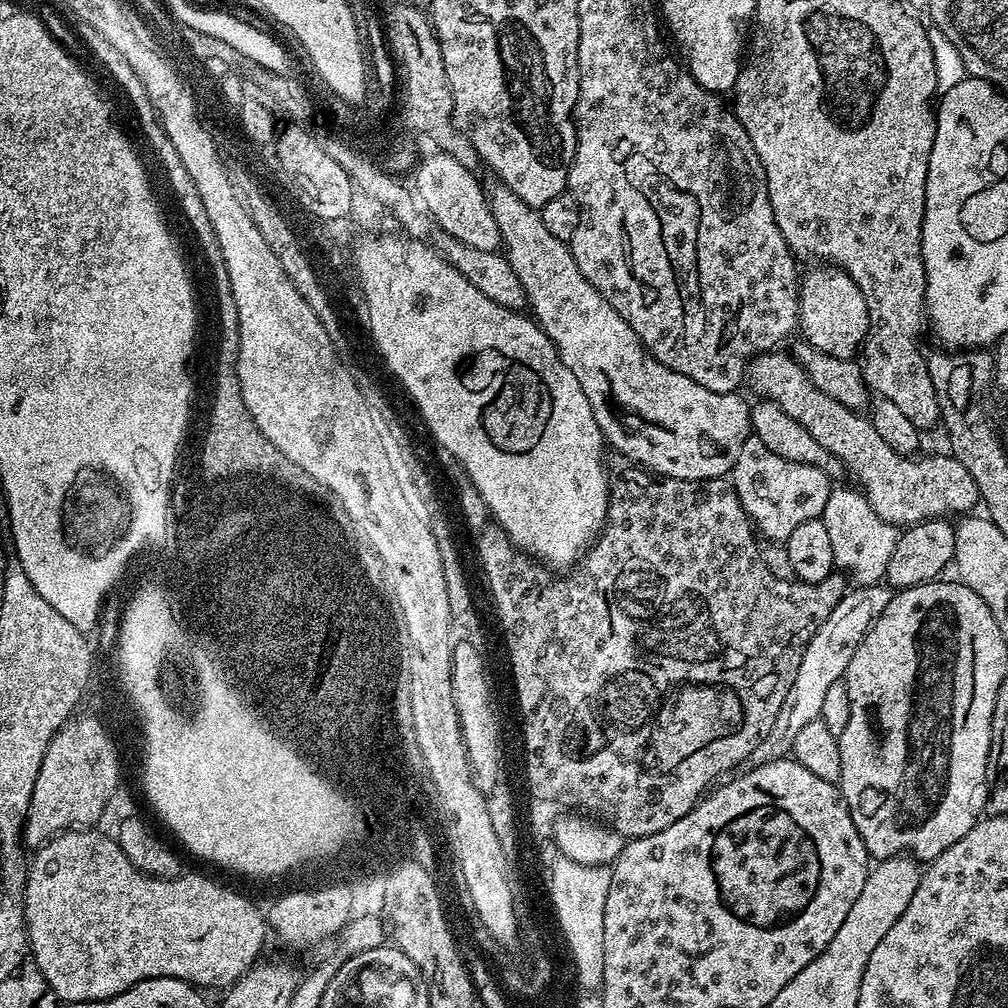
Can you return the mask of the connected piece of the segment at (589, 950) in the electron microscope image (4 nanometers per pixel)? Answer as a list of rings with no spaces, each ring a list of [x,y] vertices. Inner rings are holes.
[[[569,863],[556,864],[555,892],[556,907],[559,909],[560,920],[568,933],[568,941],[579,961],[580,975],[584,984],[592,989],[599,989],[602,984],[604,955],[602,954],[602,934],[604,933],[604,911],[606,910],[606,894],[610,890],[612,873],[607,867],[592,864],[587,869],[576,868]]]

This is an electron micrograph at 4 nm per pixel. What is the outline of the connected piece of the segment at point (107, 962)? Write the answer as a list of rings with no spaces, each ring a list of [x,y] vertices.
[[[65,830],[35,849],[28,866],[28,881],[24,887],[24,913],[32,953],[38,962],[38,970],[42,970],[57,1001],[69,1000],[69,1005],[74,1006],[78,1002],[90,1002],[91,1000],[113,1000],[118,994],[130,990],[138,982],[163,976],[184,980],[201,989],[220,988],[219,990],[224,990],[241,980],[261,959],[260,951],[264,948],[264,939],[267,938],[268,932],[270,936],[270,925],[262,908],[260,912],[259,906],[254,901],[247,900],[242,893],[235,892],[234,889],[227,888],[226,885],[219,884],[218,881],[211,880],[208,876],[199,876],[196,872],[186,873],[185,871],[177,875],[175,880],[147,876],[145,872],[139,872],[136,869],[134,862],[130,862],[130,858],[126,858],[126,854],[111,835],[103,836],[100,832],[76,831]]]

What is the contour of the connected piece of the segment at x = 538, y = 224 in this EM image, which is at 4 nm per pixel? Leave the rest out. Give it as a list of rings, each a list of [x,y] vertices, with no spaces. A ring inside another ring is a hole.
[[[492,182],[492,185],[487,185],[486,195],[488,197],[488,205],[491,206],[494,214],[494,222],[498,222],[502,252],[507,257],[514,274],[521,280],[527,303],[530,306],[532,303],[533,313],[531,312],[531,315],[536,323],[539,324],[540,329],[552,339],[552,345],[560,353],[562,362],[566,362],[566,366],[570,369],[570,374],[574,374],[574,378],[578,378],[578,386],[582,386],[582,390],[586,390],[586,398],[590,398],[590,406],[594,410],[594,418],[604,434],[605,441],[611,447],[613,444],[628,459],[625,461],[631,462],[633,465],[658,476],[669,476],[679,480],[719,480],[727,477],[738,458],[738,450],[742,450],[742,446],[748,441],[748,437],[752,435],[752,414],[749,401],[744,401],[740,394],[736,392],[718,394],[714,390],[706,390],[706,386],[698,386],[698,382],[694,382],[694,378],[686,378],[686,374],[678,374],[674,370],[662,366],[662,362],[658,362],[648,353],[647,348],[638,338],[638,334],[634,334],[634,330],[620,317],[618,310],[614,310],[614,306],[610,306],[610,302],[606,302],[606,298],[602,298],[602,294],[598,294],[598,290],[594,290],[594,286],[590,286],[590,282],[586,282],[586,278],[582,278],[582,270],[578,270],[578,262],[574,262],[571,247],[565,241],[554,238],[554,234],[550,234],[550,230],[546,230],[546,225],[542,222],[537,209],[531,208],[526,202],[522,202],[518,198],[518,194],[514,194],[505,184],[499,182]]]

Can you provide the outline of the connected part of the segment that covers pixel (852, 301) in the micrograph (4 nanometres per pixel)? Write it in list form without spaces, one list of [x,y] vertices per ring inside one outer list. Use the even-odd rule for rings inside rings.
[[[816,266],[813,272],[803,273],[800,280],[800,318],[798,321],[799,335],[810,346],[822,350],[826,354],[834,354],[834,358],[853,359],[861,351],[864,336],[868,333],[868,311],[866,298],[862,298],[862,290],[835,266]]]

